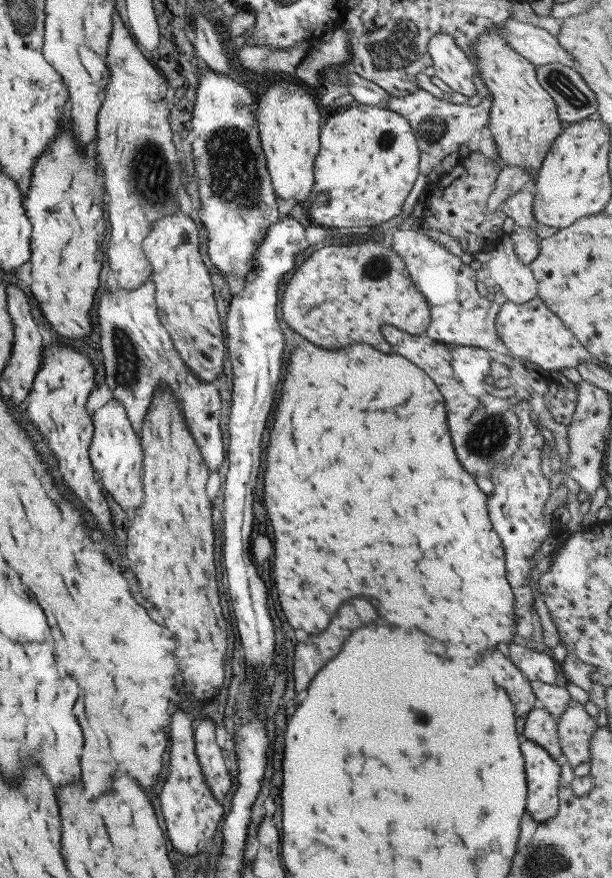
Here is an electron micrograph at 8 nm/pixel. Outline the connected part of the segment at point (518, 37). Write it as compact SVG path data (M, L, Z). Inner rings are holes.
M509 17L500 24L500 30L505 41L536 67L560 63L576 69L575 58L545 29Z

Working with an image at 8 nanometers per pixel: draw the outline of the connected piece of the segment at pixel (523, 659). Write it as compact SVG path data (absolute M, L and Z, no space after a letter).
M508 643L510 660L520 669L520 672L529 680L537 680L548 684L564 683L562 670L557 662L553 661L551 652L540 652L534 647Z

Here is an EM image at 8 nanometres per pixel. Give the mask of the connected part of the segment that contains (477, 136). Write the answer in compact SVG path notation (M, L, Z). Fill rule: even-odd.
M423 89L406 96L406 98L396 98L396 96L390 98L386 109L398 112L398 114L407 118L413 134L418 140L421 156L419 164L421 174L417 178L416 184L410 191L407 200L405 200L404 206L402 206L402 213L392 220L387 220L378 226L372 227L372 229L377 227L381 232L388 228L396 229L401 220L408 218L414 210L414 205L421 199L430 183L426 174L433 168L438 168L442 159L447 154L459 150L461 145L468 147L470 152L481 152L488 160L502 163L490 130L489 114L492 102L492 95L489 94L486 100L482 102L474 101L464 105L452 104L452 102L446 102L446 100L439 100L436 96Z

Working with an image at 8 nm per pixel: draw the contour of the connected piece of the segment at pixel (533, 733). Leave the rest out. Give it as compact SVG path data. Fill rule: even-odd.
M535 706L528 714L523 730L525 740L543 746L560 764L564 757L559 744L558 723L542 706Z

